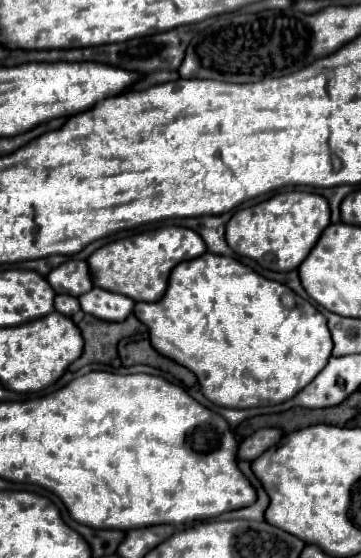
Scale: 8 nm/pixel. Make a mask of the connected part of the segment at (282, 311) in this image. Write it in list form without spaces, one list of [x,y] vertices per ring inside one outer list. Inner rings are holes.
[[[205,252],[199,258],[181,262],[173,268],[173,274],[169,278],[169,288],[165,292],[165,296],[159,302],[137,302],[135,304],[135,312],[133,312],[147,328],[149,328],[149,336],[151,336],[151,344],[157,352],[161,352],[163,356],[175,360],[177,364],[189,368],[199,384],[201,384],[201,392],[207,400],[211,400],[217,406],[225,406],[225,408],[255,408],[255,406],[273,406],[273,404],[281,404],[289,398],[293,398],[301,388],[305,388],[327,364],[331,350],[333,350],[333,340],[325,322],[325,316],[307,300],[303,300],[299,294],[295,294],[291,288],[287,288],[285,284],[279,284],[275,280],[267,280],[263,276],[259,276],[257,272],[253,272],[249,266],[237,262],[235,258],[229,256],[217,256],[217,254],[209,254]]]

